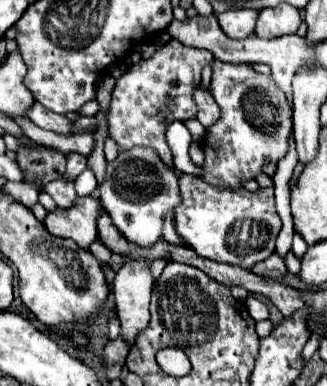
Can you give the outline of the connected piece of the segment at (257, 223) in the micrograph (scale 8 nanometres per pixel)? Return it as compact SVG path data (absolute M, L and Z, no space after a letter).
M181 175L179 189L183 203L175 209L175 229L193 251L213 261L251 269L275 251L275 239L281 231L281 219L275 211L273 189L231 191L207 185L195 175Z

